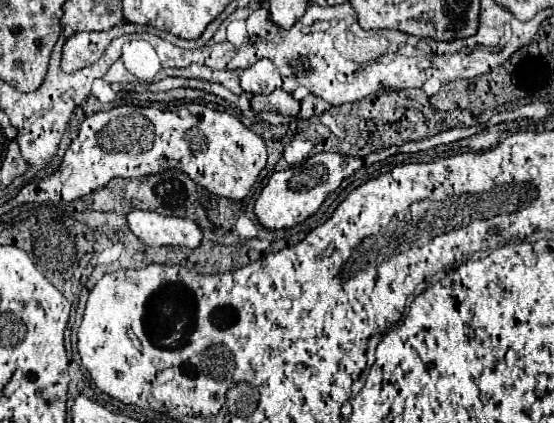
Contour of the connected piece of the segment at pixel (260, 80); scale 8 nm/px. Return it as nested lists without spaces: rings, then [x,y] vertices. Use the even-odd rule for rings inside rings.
[[[260,59],[240,73],[240,87],[252,95],[270,95],[282,87],[282,77],[270,59]]]

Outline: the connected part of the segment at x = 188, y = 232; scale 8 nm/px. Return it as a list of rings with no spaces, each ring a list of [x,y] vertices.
[[[130,211],[128,213],[130,231],[146,245],[178,245],[196,249],[202,243],[200,227],[190,219],[166,217],[152,211]]]

